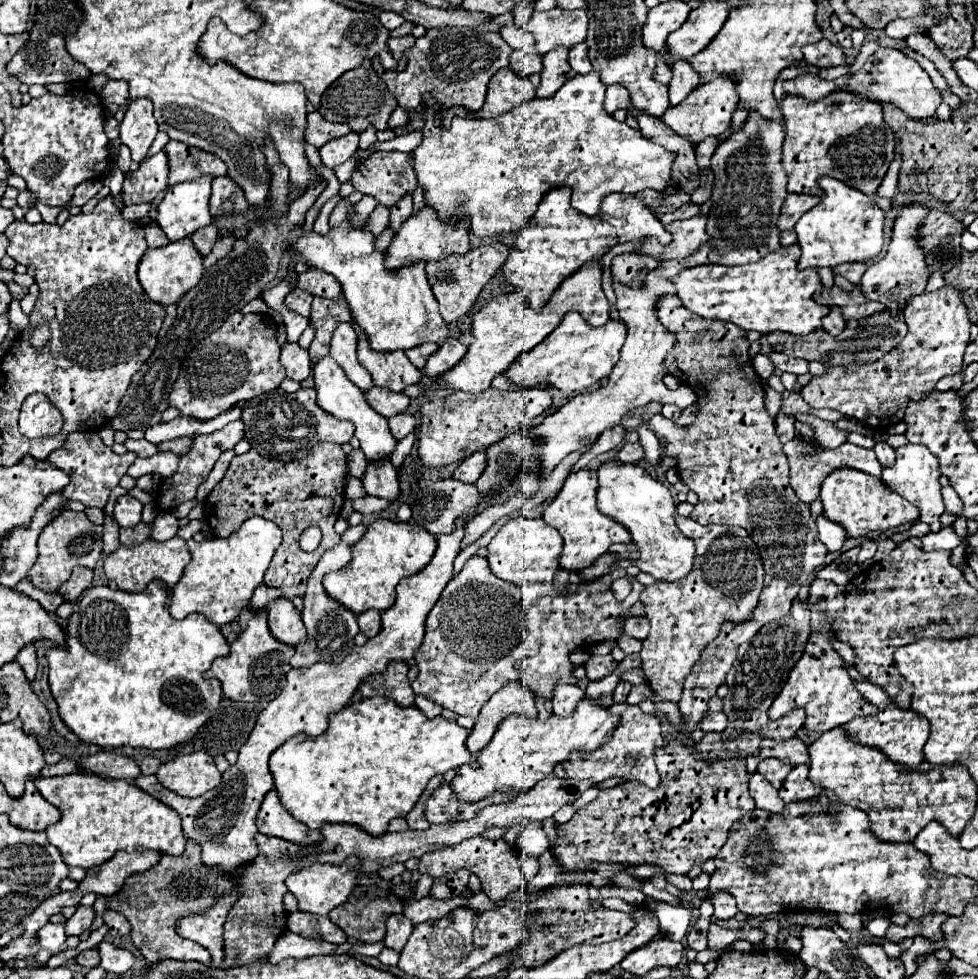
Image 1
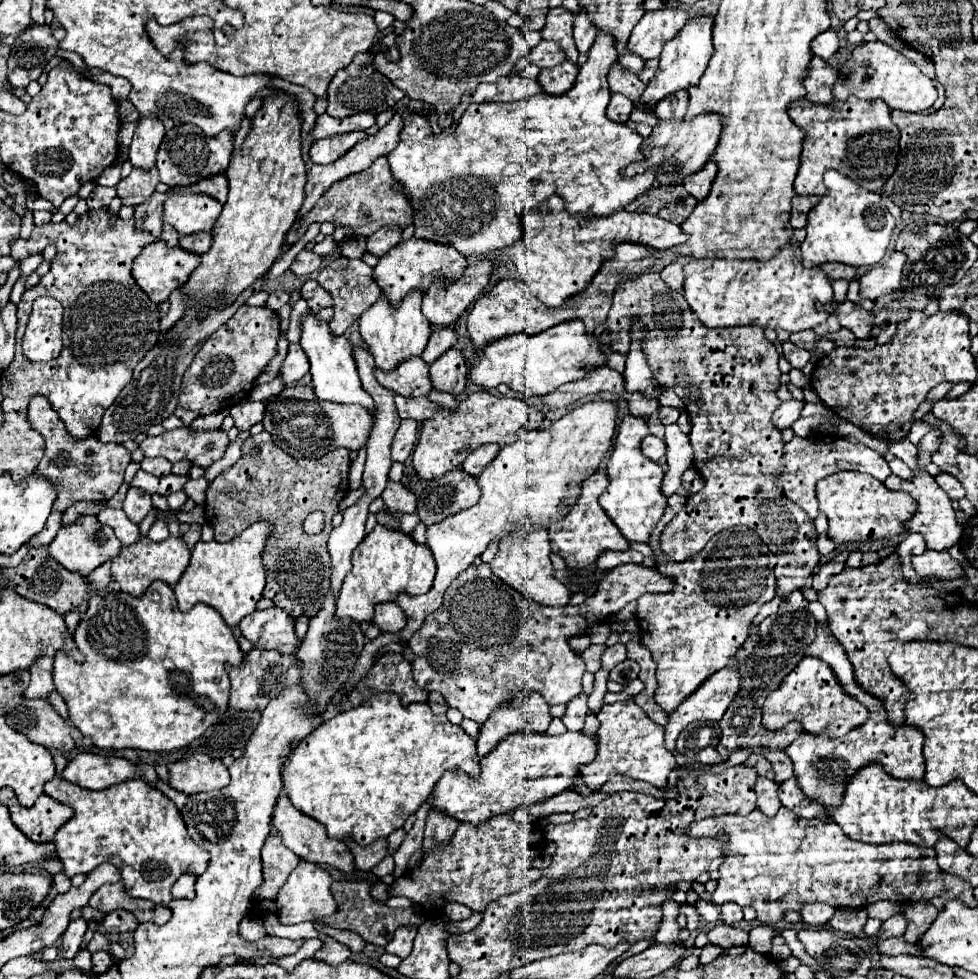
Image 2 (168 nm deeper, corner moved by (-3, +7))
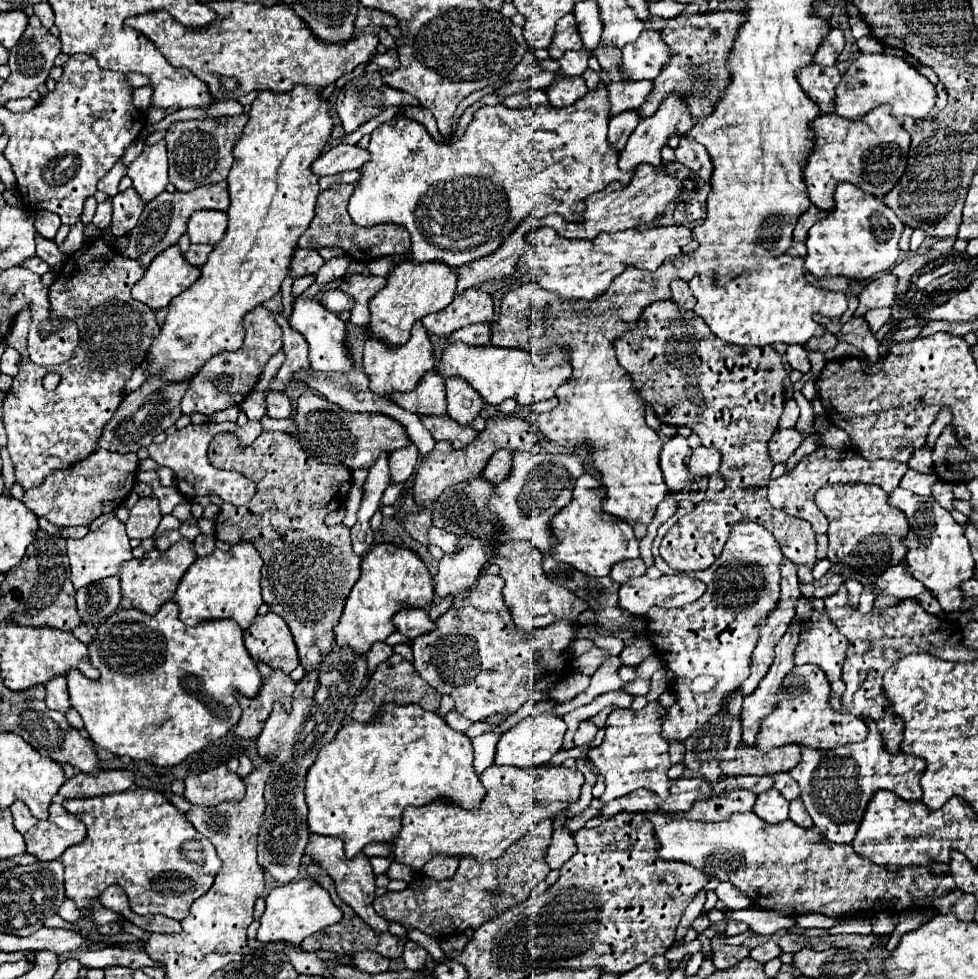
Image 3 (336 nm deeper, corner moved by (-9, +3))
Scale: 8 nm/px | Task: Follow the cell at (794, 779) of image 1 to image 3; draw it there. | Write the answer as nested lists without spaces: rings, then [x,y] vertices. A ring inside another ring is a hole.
[[[795,798],[795,800],[791,802],[789,818],[791,818],[797,826],[803,826],[803,828],[813,828],[813,820],[811,820],[811,816],[807,814],[807,810],[805,810],[805,806],[803,806],[801,798]]]

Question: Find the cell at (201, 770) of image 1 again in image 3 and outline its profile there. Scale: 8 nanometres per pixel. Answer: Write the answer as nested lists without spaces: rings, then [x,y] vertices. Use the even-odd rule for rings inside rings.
[[[217,766],[209,772],[189,774],[185,778],[185,798],[197,806],[213,806],[223,800],[241,800],[245,784],[241,778],[227,770],[227,766]]]

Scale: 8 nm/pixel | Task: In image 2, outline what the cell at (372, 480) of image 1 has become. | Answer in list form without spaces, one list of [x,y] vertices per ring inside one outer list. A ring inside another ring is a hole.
[[[389,482],[385,492],[381,494],[381,498],[395,520],[399,520],[403,514],[415,512],[415,508],[417,508],[415,494],[409,492],[401,482]]]

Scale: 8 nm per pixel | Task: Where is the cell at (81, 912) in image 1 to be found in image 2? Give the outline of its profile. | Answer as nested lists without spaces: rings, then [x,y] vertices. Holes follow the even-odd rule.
[[[83,918],[69,922],[69,926],[67,926],[67,930],[65,930],[63,938],[61,938],[61,942],[63,942],[63,958],[69,958],[69,960],[75,958],[75,954],[81,948],[85,930],[87,930],[87,922]]]

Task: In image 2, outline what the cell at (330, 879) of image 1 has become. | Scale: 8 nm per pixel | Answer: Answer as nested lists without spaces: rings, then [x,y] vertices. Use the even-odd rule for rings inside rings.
[[[301,860],[297,864],[297,868],[291,872],[289,880],[285,882],[285,886],[277,892],[275,898],[275,914],[279,916],[281,924],[299,924],[299,922],[311,922],[323,916],[331,916],[335,914],[335,900],[331,896],[331,876],[327,874],[327,870],[323,870],[321,866],[313,864],[313,862],[305,862]]]

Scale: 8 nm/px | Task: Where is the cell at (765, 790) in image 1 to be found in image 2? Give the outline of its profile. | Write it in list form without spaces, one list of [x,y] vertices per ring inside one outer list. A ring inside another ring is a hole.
[[[757,778],[757,786],[755,786],[755,792],[757,792],[757,808],[765,816],[775,816],[777,810],[781,808],[777,790],[779,790],[779,786],[773,780],[769,780],[769,778]]]

